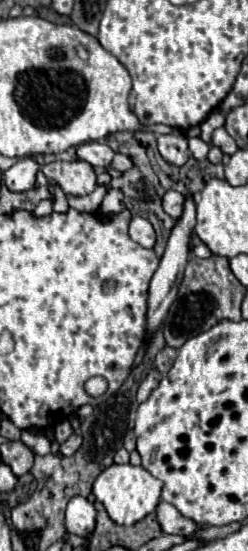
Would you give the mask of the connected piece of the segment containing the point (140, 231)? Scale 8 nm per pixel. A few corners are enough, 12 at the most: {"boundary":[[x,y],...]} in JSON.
{"boundary":[[140,216],[130,222],[130,238],[144,248],[154,248],[156,232]]}

